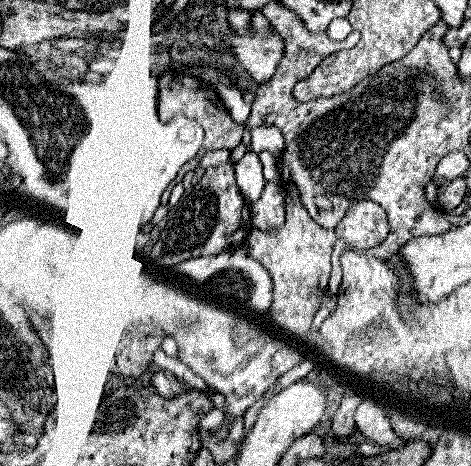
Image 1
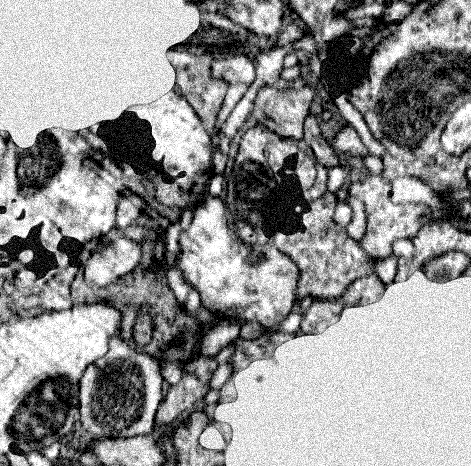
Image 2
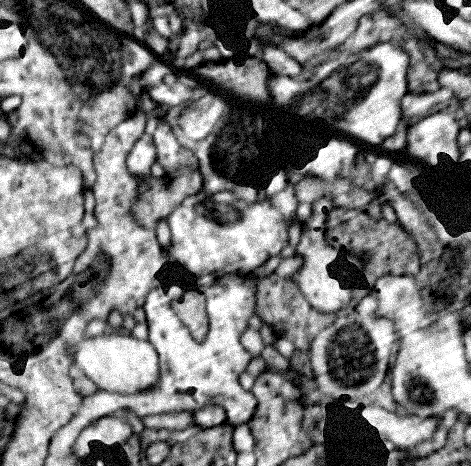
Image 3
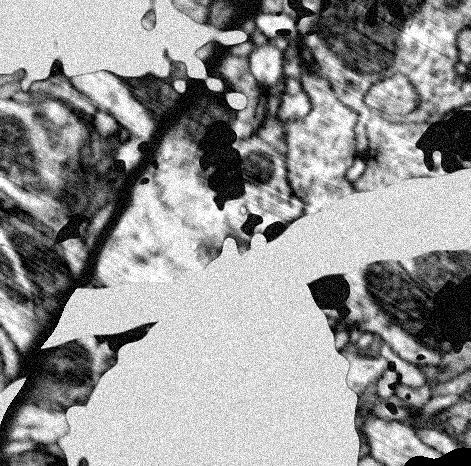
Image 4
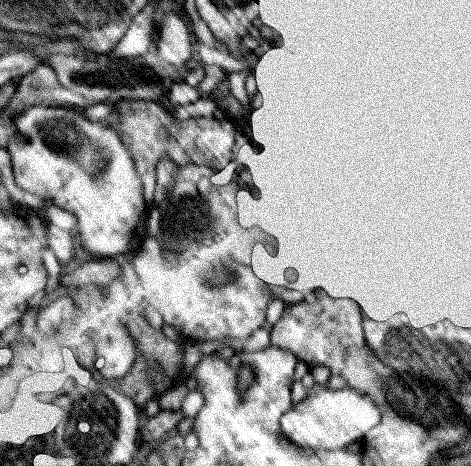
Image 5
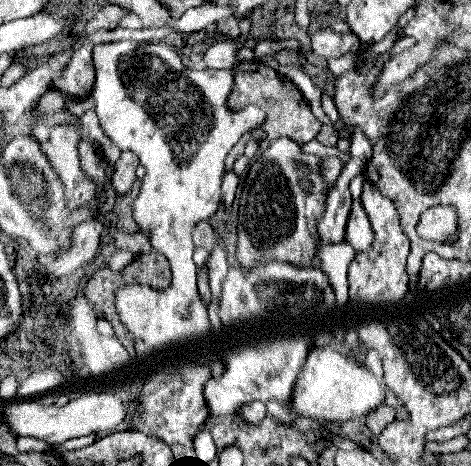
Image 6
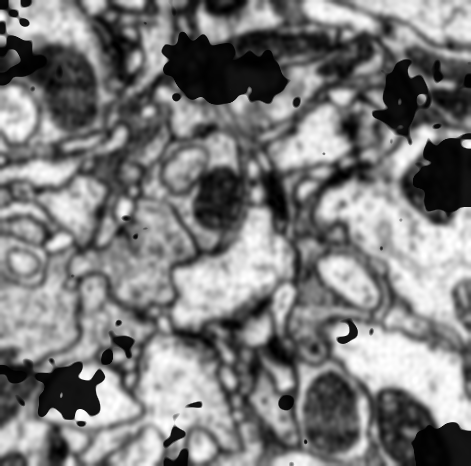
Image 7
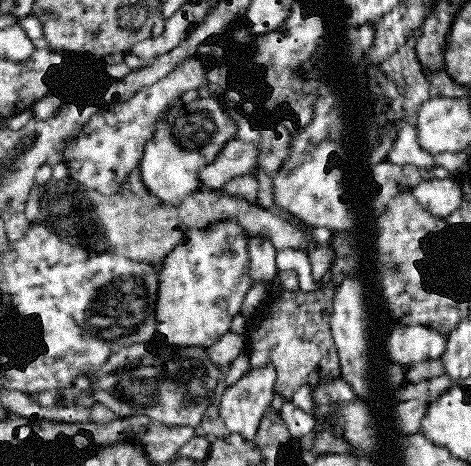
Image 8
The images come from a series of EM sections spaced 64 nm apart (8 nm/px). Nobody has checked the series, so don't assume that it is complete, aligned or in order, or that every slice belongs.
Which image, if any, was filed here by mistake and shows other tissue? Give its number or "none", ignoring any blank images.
8

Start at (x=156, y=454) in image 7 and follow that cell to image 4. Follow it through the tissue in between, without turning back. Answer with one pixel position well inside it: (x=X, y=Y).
(x=396, y=444)

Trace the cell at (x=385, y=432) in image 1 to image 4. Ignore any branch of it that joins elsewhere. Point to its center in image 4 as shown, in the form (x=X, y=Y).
(x=411, y=376)

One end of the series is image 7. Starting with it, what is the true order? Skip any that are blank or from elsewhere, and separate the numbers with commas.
7, 2, 5, 3, 6, 4, 1

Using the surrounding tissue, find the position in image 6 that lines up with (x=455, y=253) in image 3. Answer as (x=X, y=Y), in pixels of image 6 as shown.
(x=41, y=289)

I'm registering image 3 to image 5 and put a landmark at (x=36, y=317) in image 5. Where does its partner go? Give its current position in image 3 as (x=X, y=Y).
(x=389, y=231)

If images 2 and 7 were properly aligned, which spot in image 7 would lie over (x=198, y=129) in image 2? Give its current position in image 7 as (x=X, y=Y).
(x=278, y=139)

